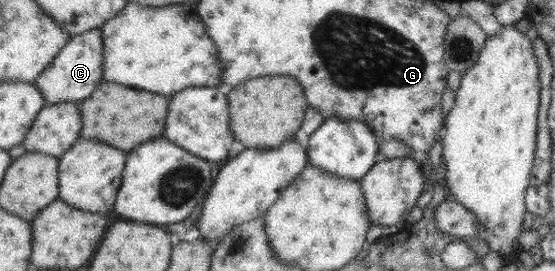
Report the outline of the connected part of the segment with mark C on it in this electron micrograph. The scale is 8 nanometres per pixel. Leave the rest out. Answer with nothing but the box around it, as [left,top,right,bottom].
[33,28,103,105]

